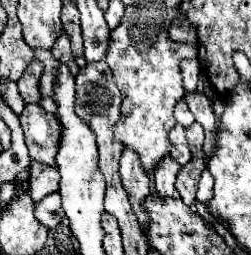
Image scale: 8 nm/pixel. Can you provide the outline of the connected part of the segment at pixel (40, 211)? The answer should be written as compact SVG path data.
M50 194L50 196L42 198L40 202L36 202L34 218L36 218L42 226L46 226L48 230L54 230L54 228L62 222L62 218L64 218L60 196L58 196L58 194Z

